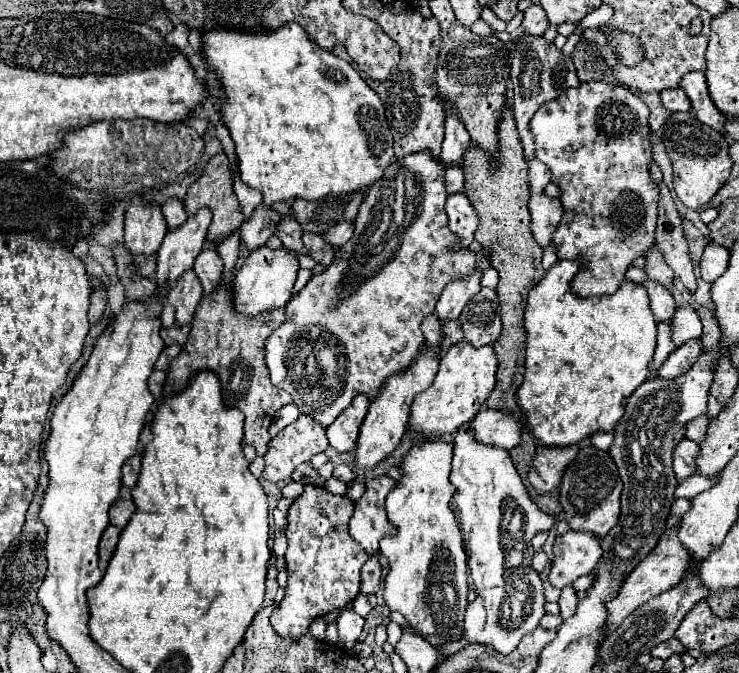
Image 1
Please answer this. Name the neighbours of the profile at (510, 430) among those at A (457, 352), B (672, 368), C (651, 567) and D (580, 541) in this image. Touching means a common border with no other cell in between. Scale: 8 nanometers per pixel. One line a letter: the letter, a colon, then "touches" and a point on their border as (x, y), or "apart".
A: touches (475, 414)
B: apart
C: apart
D: apart

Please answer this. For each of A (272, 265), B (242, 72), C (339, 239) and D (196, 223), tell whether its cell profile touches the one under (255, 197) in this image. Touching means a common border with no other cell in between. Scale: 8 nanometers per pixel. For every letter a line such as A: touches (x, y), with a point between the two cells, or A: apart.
A: apart
B: touches (251, 187)
C: apart
D: apart

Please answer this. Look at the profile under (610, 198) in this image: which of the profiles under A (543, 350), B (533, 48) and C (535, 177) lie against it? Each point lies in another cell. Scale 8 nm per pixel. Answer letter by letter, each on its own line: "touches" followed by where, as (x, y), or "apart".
A: touches (577, 272)
B: touches (538, 109)
C: touches (546, 166)

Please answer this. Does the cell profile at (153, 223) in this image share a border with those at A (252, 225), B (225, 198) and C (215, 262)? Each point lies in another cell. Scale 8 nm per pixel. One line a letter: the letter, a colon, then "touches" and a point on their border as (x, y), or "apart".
A: apart
B: apart
C: apart

